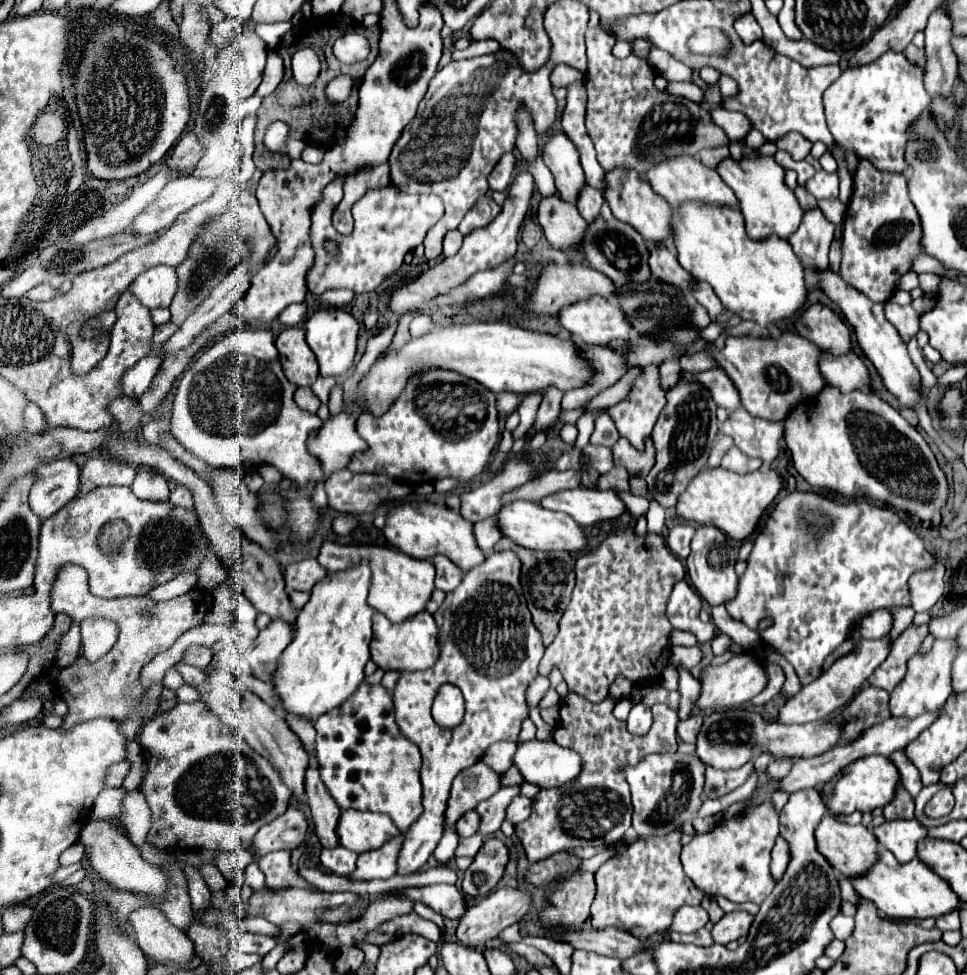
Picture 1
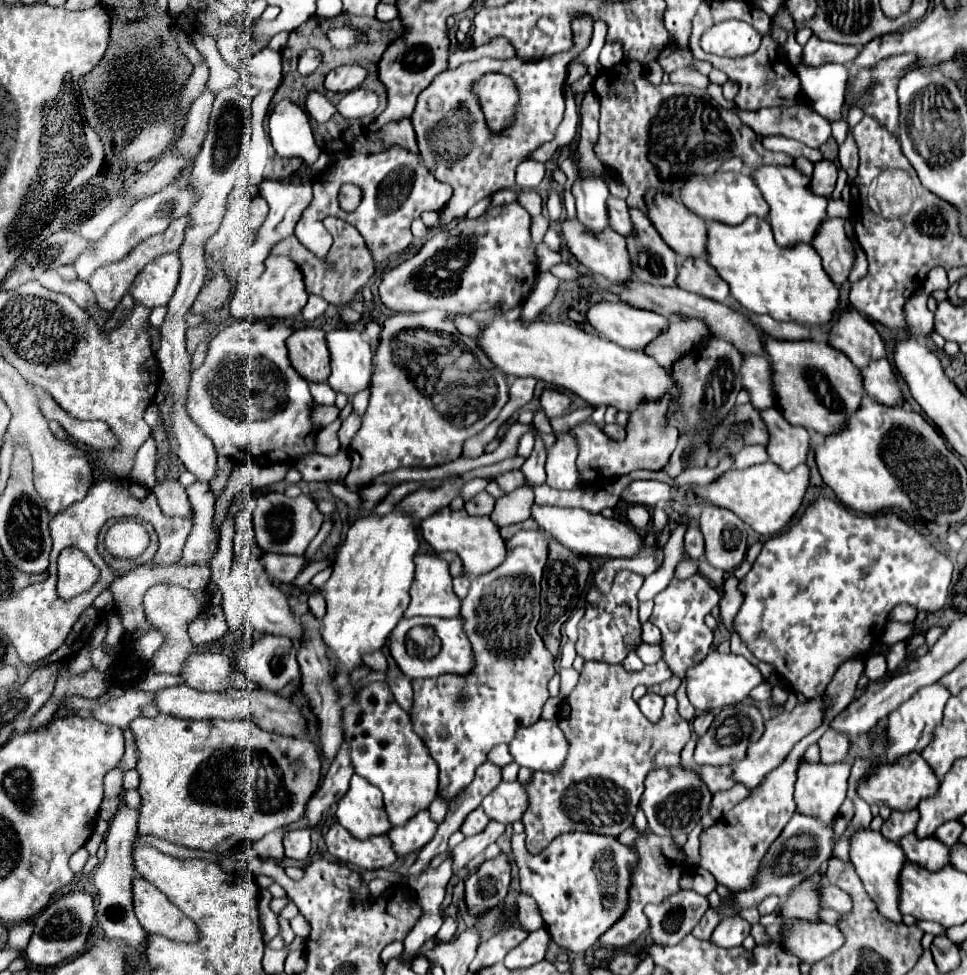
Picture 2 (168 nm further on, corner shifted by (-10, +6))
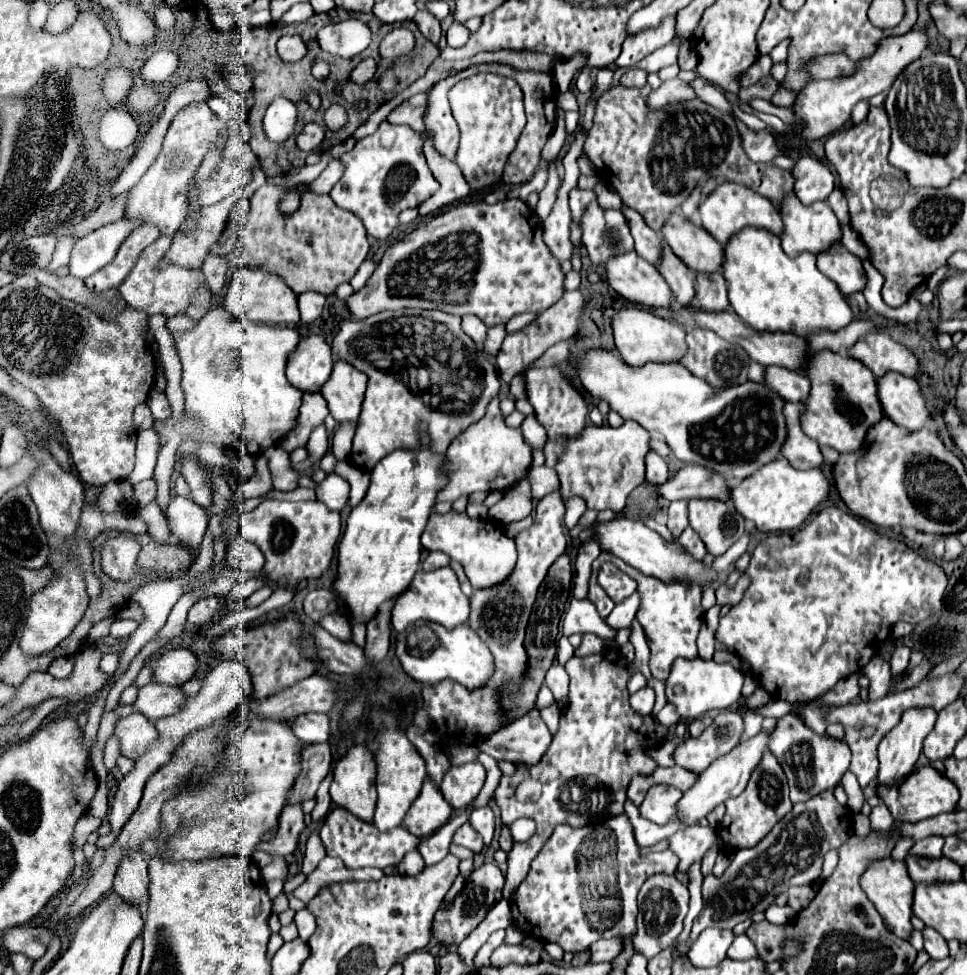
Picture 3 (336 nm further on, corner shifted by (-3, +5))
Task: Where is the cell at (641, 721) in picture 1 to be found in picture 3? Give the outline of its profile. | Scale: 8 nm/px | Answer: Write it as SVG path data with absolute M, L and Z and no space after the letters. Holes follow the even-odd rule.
M642 687L634 695L630 695L630 705L640 715L652 713L652 707L654 707L654 689L652 687Z

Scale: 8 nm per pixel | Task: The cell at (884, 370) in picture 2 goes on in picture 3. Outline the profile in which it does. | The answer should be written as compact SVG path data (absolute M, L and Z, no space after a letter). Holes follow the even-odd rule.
M886 373L878 379L878 395L886 417L906 429L922 429L930 419L922 385L902 373Z

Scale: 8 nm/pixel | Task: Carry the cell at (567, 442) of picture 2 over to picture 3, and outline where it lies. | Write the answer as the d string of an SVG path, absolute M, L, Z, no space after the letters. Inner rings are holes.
M532 467L528 473L528 481L530 481L530 489L532 489L532 497L540 499L540 495L550 493L550 487L558 485L558 475L556 471L548 469L548 467Z

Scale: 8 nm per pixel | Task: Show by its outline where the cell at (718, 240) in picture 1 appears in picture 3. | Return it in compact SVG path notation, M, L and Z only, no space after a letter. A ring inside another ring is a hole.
M744 229L744 233L736 233L732 241L724 247L724 279L728 283L728 297L732 309L742 317L744 323L752 325L760 331L784 331L796 333L800 337L812 335L816 331L838 331L852 321L852 309L838 285L822 275L816 267L816 255L802 253L792 261L780 247L780 237L768 233L766 229Z

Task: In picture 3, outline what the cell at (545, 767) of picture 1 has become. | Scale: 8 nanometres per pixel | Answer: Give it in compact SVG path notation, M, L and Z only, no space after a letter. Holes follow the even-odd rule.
M532 709L524 717L486 735L478 743L478 749L494 757L496 761L506 759L510 763L536 765L536 761L540 761L550 743L552 733L542 721L538 709Z

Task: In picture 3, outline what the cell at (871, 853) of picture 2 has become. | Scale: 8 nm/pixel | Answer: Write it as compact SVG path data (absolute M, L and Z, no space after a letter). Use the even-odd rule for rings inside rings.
M890 857L888 859L882 859L882 861L876 861L876 865L870 865L862 877L862 885L864 885L864 891L868 893L868 897L872 897L872 903L876 905L878 913L882 915L886 927L900 939L908 941L910 935L912 935L912 923L910 923L910 917L912 917L912 901L914 901L914 881L910 879L908 875L908 867L904 861L892 861Z

